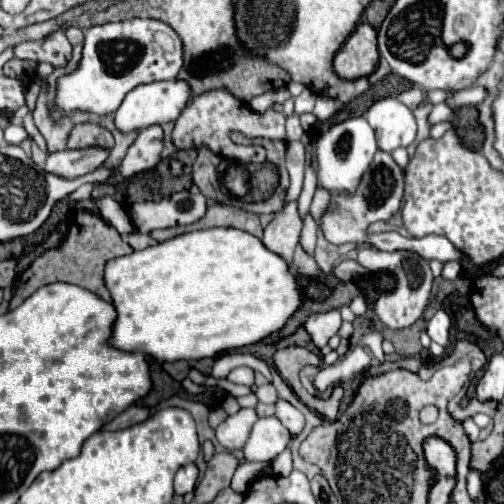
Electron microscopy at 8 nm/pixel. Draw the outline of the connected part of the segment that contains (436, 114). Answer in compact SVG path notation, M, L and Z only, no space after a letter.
M436 104L436 106L432 108L430 116L428 116L428 124L434 126L434 124L438 124L438 122L446 122L448 118L452 118L452 114L454 114L454 110L450 110L446 104Z

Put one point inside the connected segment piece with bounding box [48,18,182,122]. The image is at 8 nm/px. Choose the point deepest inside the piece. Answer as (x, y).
(116, 57)

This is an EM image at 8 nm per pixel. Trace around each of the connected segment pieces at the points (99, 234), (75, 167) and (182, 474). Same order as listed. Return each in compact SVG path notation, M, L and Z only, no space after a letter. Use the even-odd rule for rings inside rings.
M76 210L72 214L72 220L74 220L74 226L76 226L76 232L68 232L66 240L58 246L58 248L52 248L52 250L46 250L44 254L40 254L32 264L30 268L26 268L14 282L14 296L10 300L10 308L18 308L30 294L34 294L40 286L46 286L46 284L52 284L52 282L68 282L68 284L76 284L84 290L90 290L92 294L100 296L102 300L110 300L110 294L102 282L102 270L104 270L104 264L110 260L110 258L116 258L116 256L124 256L124 254L130 254L132 248L120 238L120 234L116 232L116 228L112 228L106 220L102 220L100 216L92 214L92 212L86 212L86 210Z
M86 148L86 150L62 150L48 156L44 170L50 174L56 174L60 178L78 178L84 176L98 166L104 164L108 158L108 150L98 148Z
M188 464L188 466L182 466L176 476L174 476L174 488L176 488L176 494L184 496L188 492L194 490L196 486L196 478L198 478L198 468L194 464Z

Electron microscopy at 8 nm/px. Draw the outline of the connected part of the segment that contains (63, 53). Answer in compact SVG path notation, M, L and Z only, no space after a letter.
M62 30L42 38L42 40L28 40L14 46L14 56L20 60L34 60L34 62L48 62L52 66L64 66L72 54L72 46Z

